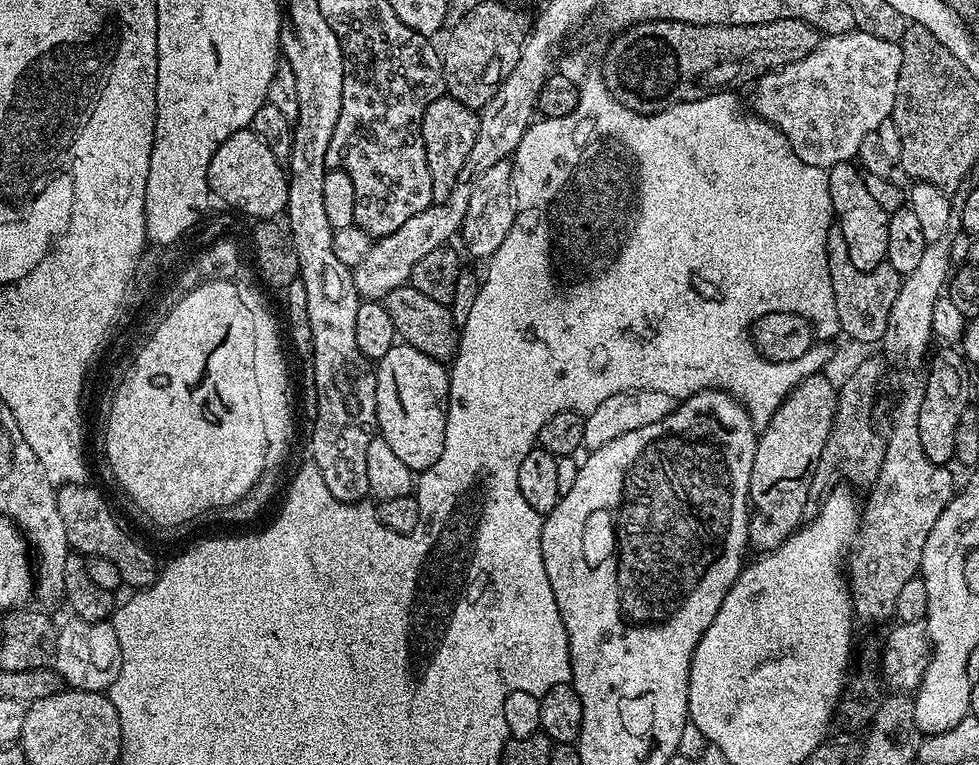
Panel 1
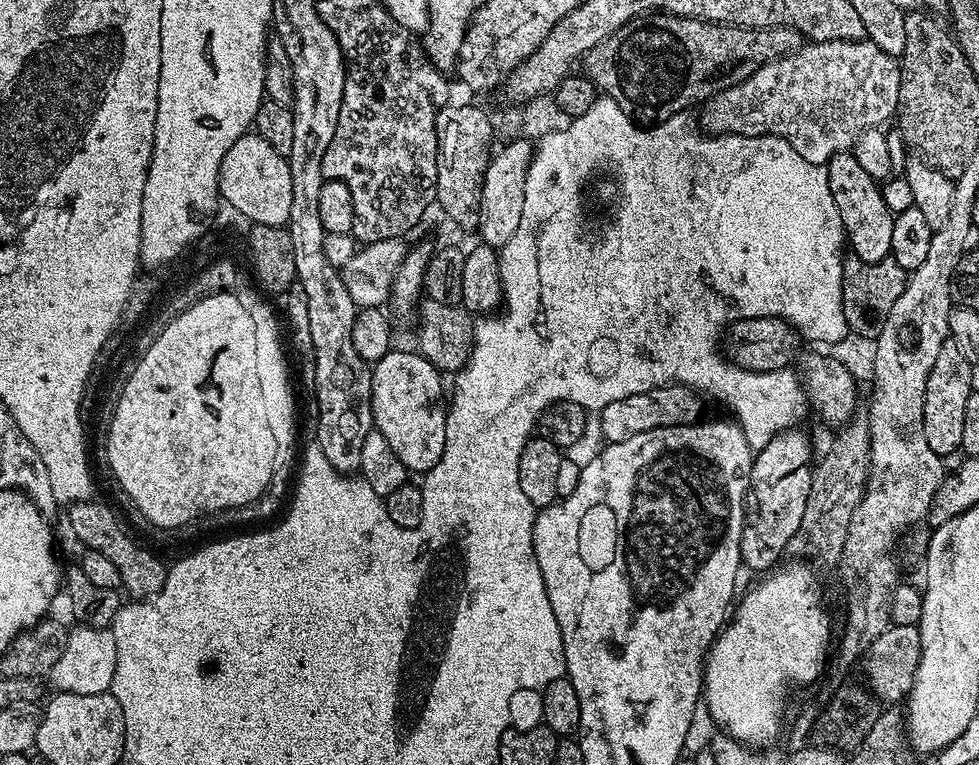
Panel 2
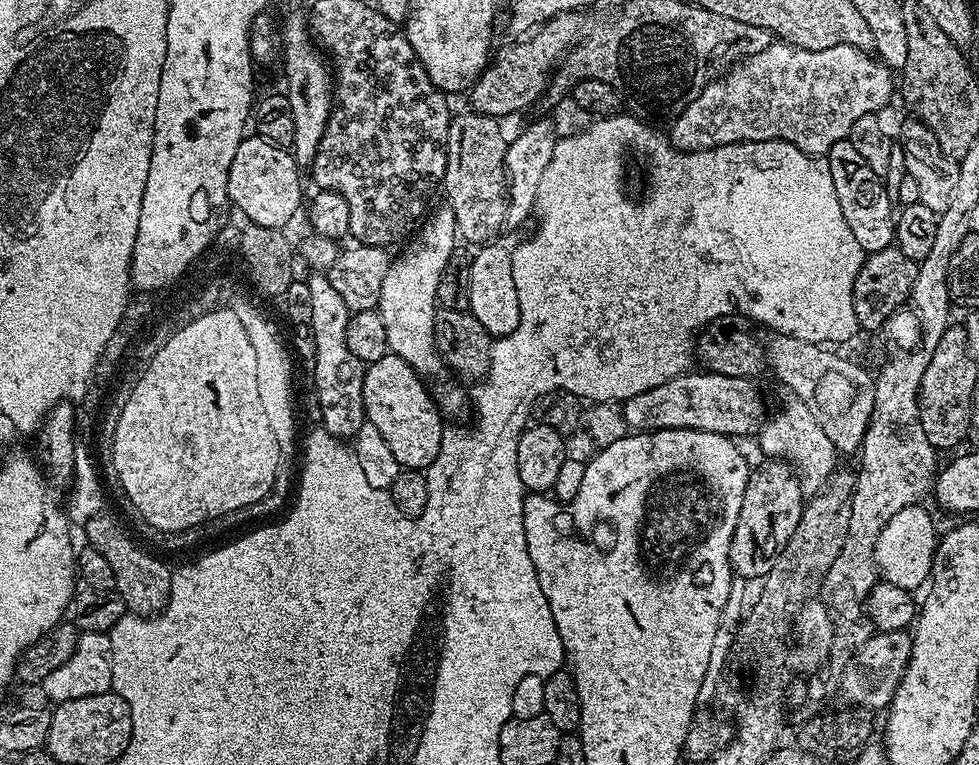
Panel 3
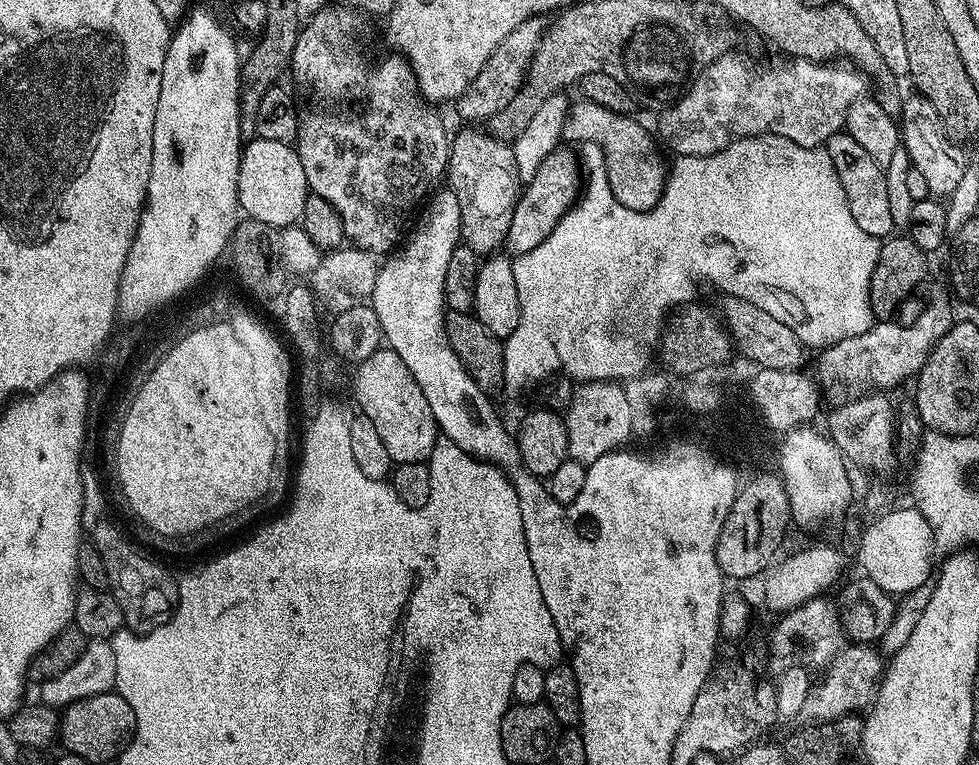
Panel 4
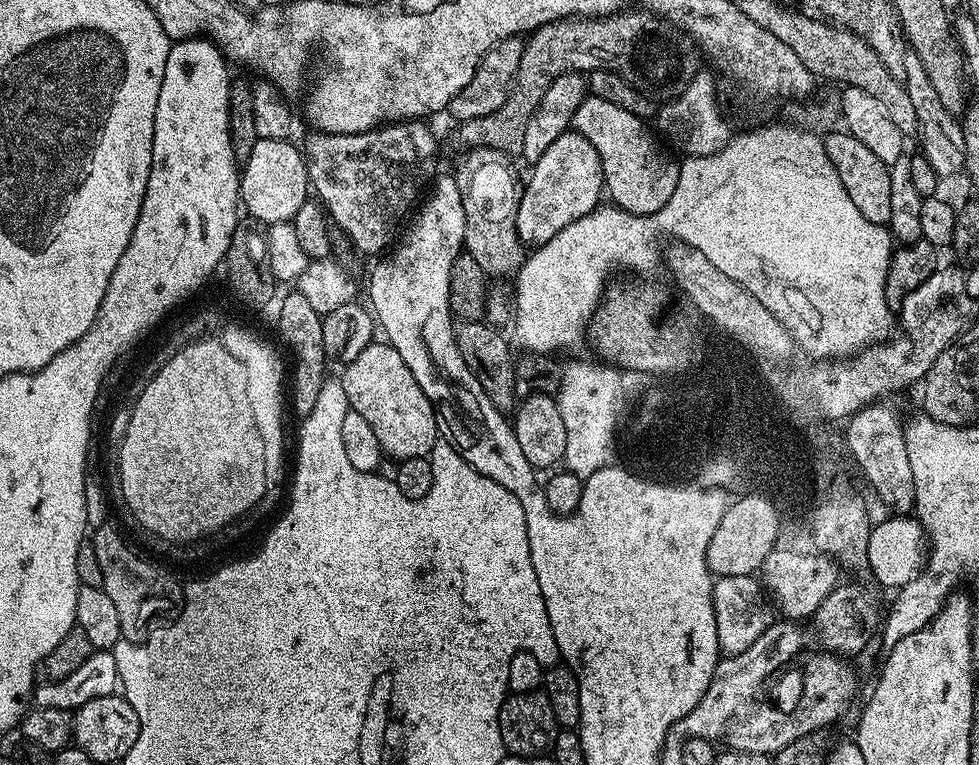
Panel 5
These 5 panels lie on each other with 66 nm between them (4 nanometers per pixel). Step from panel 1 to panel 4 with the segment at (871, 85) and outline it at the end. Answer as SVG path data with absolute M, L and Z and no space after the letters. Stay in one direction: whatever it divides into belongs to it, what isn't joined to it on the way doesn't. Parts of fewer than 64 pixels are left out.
M729 54L726 56L719 56L714 62L710 64L710 66L704 68L702 74L696 77L695 80L692 81L691 84L688 86L688 91L684 93L683 96L680 97L679 100L676 101L675 104L669 104L667 107L663 109L664 112L660 116L660 136L659 139L662 141L664 139L664 144L666 147L669 148L670 151L676 152L675 155L677 157L681 156L709 156L710 154L714 154L718 150L722 150L727 146L727 144L731 144L733 140L741 140L742 138L746 138L747 136L781 136L782 138L790 138L790 142L798 142L800 146L806 146L807 148L819 148L821 146L827 145L828 140L834 135L835 132L841 131L844 128L844 123L846 122L846 114L850 110L850 106L854 106L854 102L856 100L865 99L869 95L870 92L870 80L869 77L865 76L863 72L860 71L859 67L853 66L851 63L848 62L817 62L814 60L798 60L795 58L780 58L780 61L777 64L755 64L752 60L747 60L744 56L736 56L737 54Z

